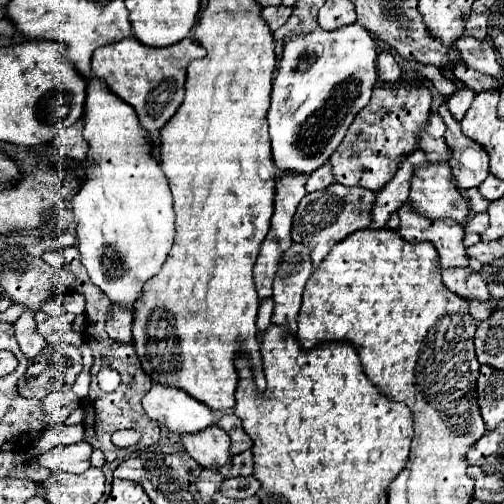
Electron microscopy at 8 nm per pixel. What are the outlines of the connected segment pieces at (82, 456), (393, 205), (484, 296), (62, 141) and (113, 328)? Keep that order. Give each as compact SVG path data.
M82 441L68 447L56 447L38 457L38 463L51 472L84 473L90 467L92 447Z
M414 151L412 155L408 155L408 159L400 165L400 171L394 175L392 183L388 183L388 187L382 187L376 193L376 203L372 207L372 225L370 227L374 227L374 229L384 227L390 213L400 209L402 203L406 203L414 171L416 171L416 167L426 165L426 163L428 163L428 157L424 151Z
M448 269L448 271L442 271L442 279L444 279L444 285L454 291L456 295L464 297L464 299L478 299L482 303L490 301L490 293L488 293L488 285L486 281L470 271L470 269Z
M84 119L76 121L74 125L66 127L56 139L54 139L54 147L66 155L66 157L72 157L76 161L82 161L86 159L86 153L88 153L88 141L84 141L82 137L82 131L84 131Z
M112 307L108 321L106 321L106 331L110 339L116 341L118 345L130 345L132 343L132 321L134 321L134 315L128 315L128 311L116 311L116 307Z

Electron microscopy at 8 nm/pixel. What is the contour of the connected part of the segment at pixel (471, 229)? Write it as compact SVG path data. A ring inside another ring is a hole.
M476 213L476 215L468 221L468 225L464 225L464 229L466 229L466 233L478 233L478 235L482 235L482 231L486 231L488 225L490 225L488 215L486 215L486 213Z

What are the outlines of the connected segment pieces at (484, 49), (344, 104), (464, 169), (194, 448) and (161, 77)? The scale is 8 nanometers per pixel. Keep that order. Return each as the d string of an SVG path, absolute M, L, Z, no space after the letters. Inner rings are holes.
M464 33L460 37L460 43L456 43L456 49L460 51L462 61L470 69L484 73L484 75L492 75L492 77L498 77L502 73L502 65L498 63L494 47L490 43L486 43L486 41L476 43L476 39L472 39L472 37L468 37L468 33Z
M358 21L336 31L318 29L312 33L300 33L284 45L284 57L278 63L278 75L272 89L272 105L268 109L272 157L280 171L304 171L308 175L330 159L332 151L344 139L354 115L370 101L378 77L376 59L376 41Z
M440 105L438 113L446 123L446 135L444 135L446 143L448 147L452 147L454 153L450 159L450 167L458 189L478 187L488 175L490 159L486 149L462 133L460 121L454 119L454 115L448 111L446 105Z
M212 425L210 431L202 431L200 435L182 435L182 443L186 451L210 471L220 471L220 467L234 457L230 451L232 441L218 425Z
M126 37L122 41L104 45L94 51L92 79L100 81L116 97L132 105L138 113L140 125L146 131L154 133L154 131L160 131L166 125L166 121L182 105L188 63L204 55L206 55L204 47L192 39L182 39L168 47L148 47L140 43L136 37ZM148 107L152 107L154 111L148 111Z

